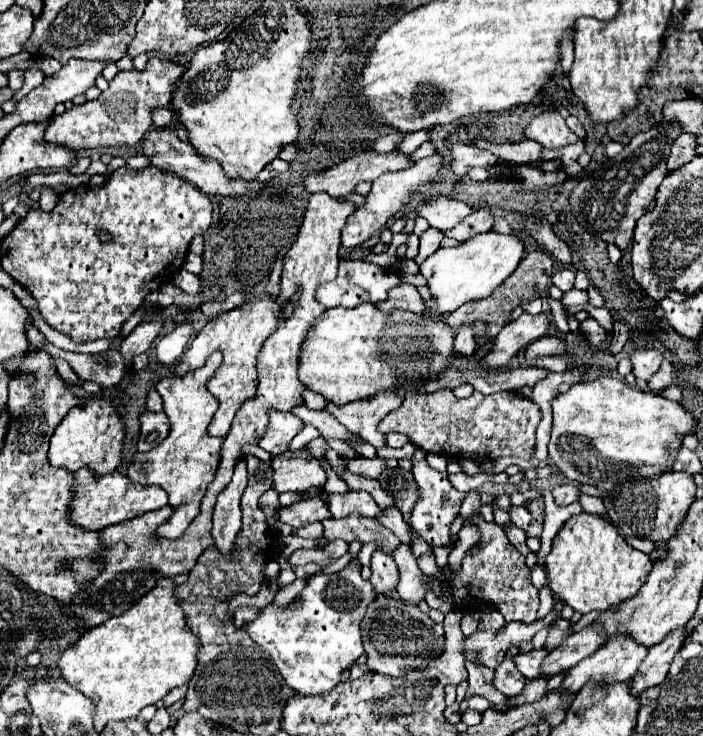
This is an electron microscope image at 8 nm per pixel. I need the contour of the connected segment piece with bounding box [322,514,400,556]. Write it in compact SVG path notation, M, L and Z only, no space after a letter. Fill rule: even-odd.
M346 516L340 520L324 520L324 538L326 540L336 540L342 538L346 542L358 540L362 544L366 542L376 542L378 550L384 550L388 556L394 554L394 550L398 548L400 540L390 534L390 530L386 530L378 520L374 518L364 518L364 516Z

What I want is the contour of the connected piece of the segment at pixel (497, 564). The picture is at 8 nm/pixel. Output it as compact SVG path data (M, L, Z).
M474 514L468 522L476 524L482 532L480 552L462 560L462 572L454 580L446 580L446 576L440 576L440 580L444 582L442 596L436 596L434 592L426 594L428 606L446 614L446 610L460 608L464 604L472 606L476 602L488 602L494 604L506 620L532 622L538 612L538 588L530 580L530 568L526 566L524 556L510 544L504 528L500 528L496 522L484 522L480 514Z

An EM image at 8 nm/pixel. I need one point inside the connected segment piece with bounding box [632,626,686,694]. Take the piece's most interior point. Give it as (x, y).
(652, 672)

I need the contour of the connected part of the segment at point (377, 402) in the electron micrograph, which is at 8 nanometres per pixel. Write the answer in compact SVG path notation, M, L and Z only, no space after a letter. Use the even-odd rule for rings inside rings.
M380 392L368 400L358 400L346 406L328 404L326 410L340 420L350 432L360 434L366 442L370 442L376 450L386 446L386 436L378 432L378 422L390 412L400 406L402 394L394 392Z

